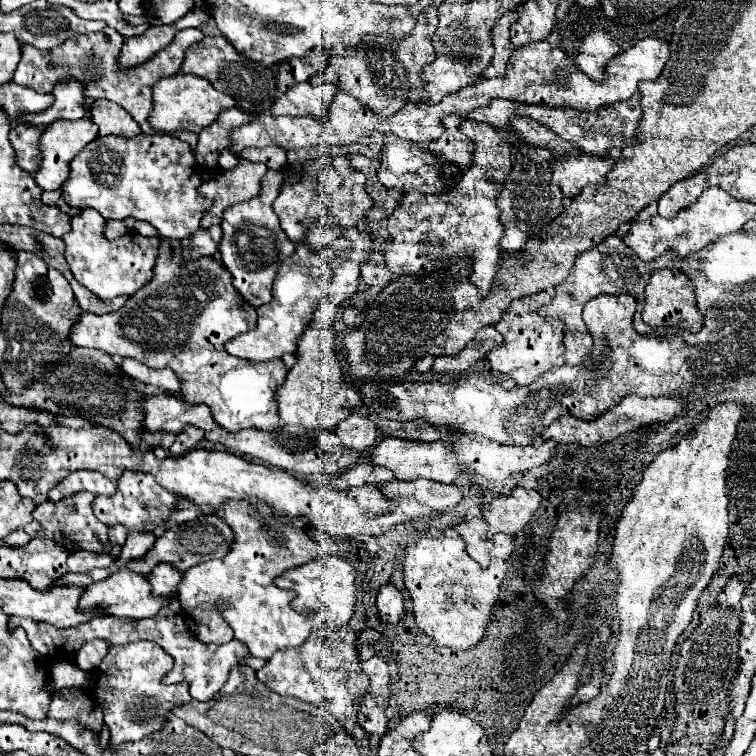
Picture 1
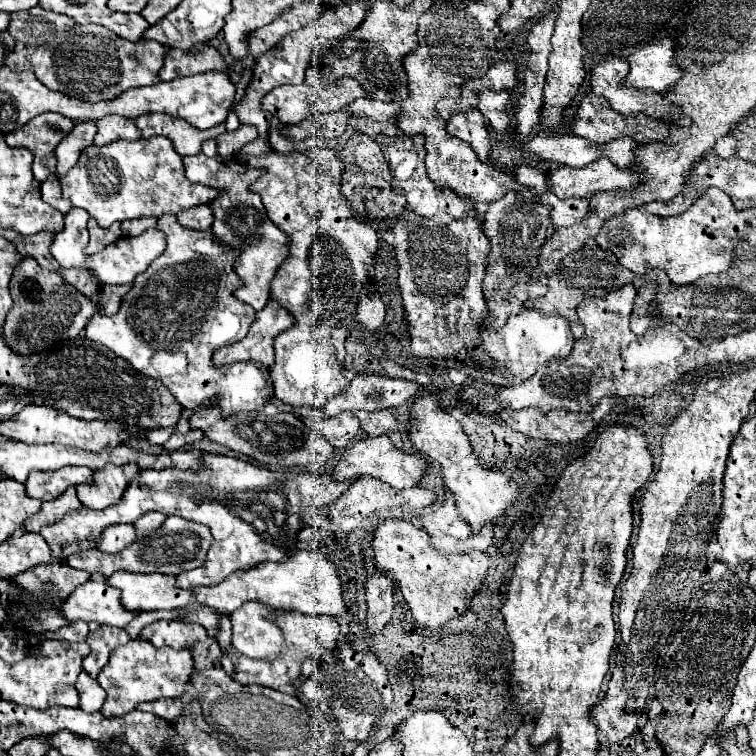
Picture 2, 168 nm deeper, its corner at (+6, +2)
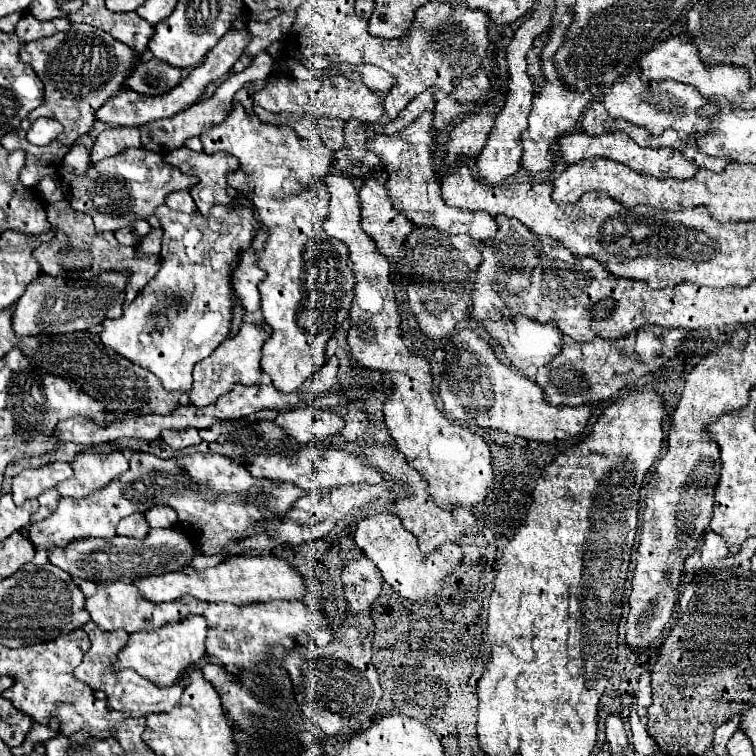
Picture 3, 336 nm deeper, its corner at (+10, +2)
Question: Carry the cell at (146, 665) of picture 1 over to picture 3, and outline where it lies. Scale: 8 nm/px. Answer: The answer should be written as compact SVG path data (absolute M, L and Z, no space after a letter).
M189 616L185 618L185 622L163 626L161 630L131 634L127 646L117 654L117 664L113 666L113 670L121 672L129 668L159 688L175 686L181 680L181 676L193 664L197 664L199 658L205 654L205 646L203 646L205 638L207 638L207 622L201 616Z

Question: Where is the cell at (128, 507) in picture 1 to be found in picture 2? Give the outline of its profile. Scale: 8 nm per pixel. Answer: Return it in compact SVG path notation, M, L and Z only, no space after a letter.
M135 464L105 466L103 470L93 470L93 482L77 486L77 498L87 508L103 510L121 498L125 486L137 476L137 472L139 468Z

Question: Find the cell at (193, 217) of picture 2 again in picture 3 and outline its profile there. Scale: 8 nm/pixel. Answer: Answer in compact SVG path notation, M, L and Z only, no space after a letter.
M189 190L169 194L169 198L165 200L165 204L167 204L171 210L177 210L177 212L187 212L187 214L195 214L195 212L197 212L195 200L191 198Z

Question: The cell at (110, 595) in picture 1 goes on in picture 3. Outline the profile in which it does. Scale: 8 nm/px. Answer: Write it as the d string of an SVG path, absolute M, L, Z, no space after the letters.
M275 554L269 556L231 556L225 562L207 568L207 570L181 570L167 572L159 576L139 578L133 582L139 594L149 602L173 602L183 596L193 596L203 602L229 602L235 606L263 604L271 600L289 600L301 602L307 596L307 580L305 576L285 558Z

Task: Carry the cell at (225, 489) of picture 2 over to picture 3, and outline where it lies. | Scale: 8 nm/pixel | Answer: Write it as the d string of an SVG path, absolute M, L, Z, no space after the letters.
M141 452L141 454L131 454L129 464L131 464L129 470L121 474L121 478L115 478L113 482L109 482L109 486L105 486L105 490L99 490L97 494L91 494L89 498L79 498L79 500L61 498L57 510L45 522L37 522L29 526L29 540L37 548L49 554L53 546L65 548L75 540L113 538L115 526L121 518L133 512L147 512L153 506L171 506L179 516L179 526L183 528L185 534L189 534L189 538L193 538L195 544L199 544L199 550L203 556L225 556L231 544L239 544L253 534L265 532L265 524L269 520L285 518L291 506L301 496L309 494L307 490L301 490L299 486L291 482L271 482L267 478L255 478L249 474L245 466L233 462L231 458L223 454L185 454L185 456L163 460L163 458L157 458L155 454Z

